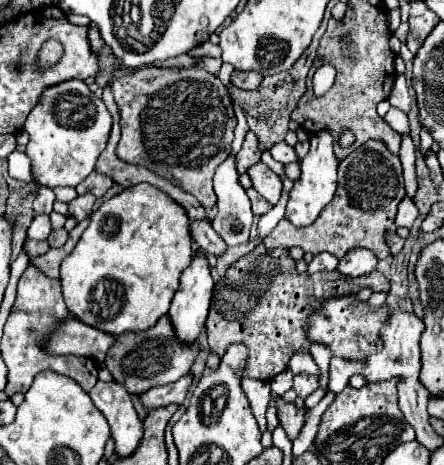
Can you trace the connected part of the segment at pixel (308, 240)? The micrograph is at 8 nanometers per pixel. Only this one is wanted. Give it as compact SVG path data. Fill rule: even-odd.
M369 141L365 147L359 147L353 155L339 163L339 187L333 201L321 211L321 219L303 229L289 229L289 221L282 219L278 226L263 239L265 247L301 247L305 253L327 251L341 259L347 251L365 247L375 253L377 259L389 257L389 247L385 245L385 233L395 231L395 213L397 205L405 197L401 161L397 155L389 155L383 143ZM369 185L369 189L365 189Z

